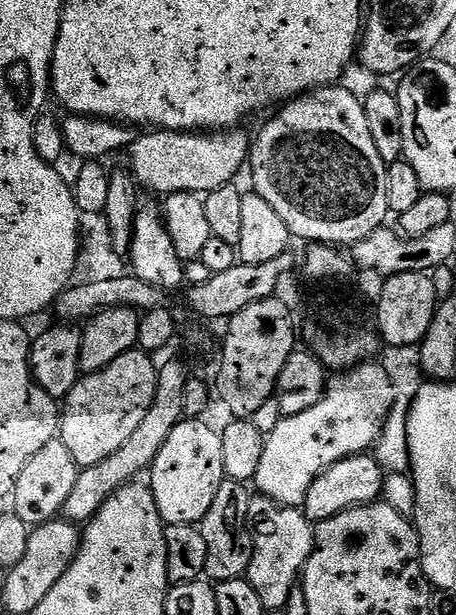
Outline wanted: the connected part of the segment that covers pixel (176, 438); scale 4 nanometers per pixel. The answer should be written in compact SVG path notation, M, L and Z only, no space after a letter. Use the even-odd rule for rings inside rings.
M184 418L173 429L173 433L165 437L165 445L161 445L149 468L150 475L149 486L153 501L164 524L202 524L225 478L221 465L221 435L205 429L198 419Z

